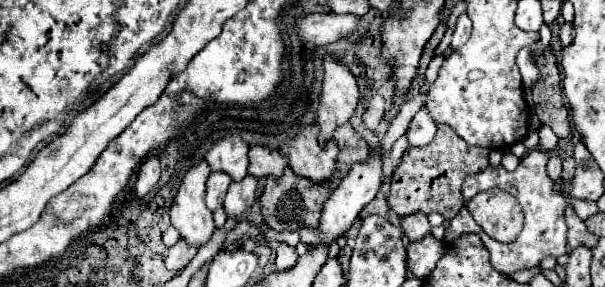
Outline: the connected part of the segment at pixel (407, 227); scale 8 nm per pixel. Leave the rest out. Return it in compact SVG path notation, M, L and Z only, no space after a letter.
M422 212L402 218L402 230L410 242L418 242L418 240L426 238L428 234L432 234L432 226L430 226L426 214L422 214Z

